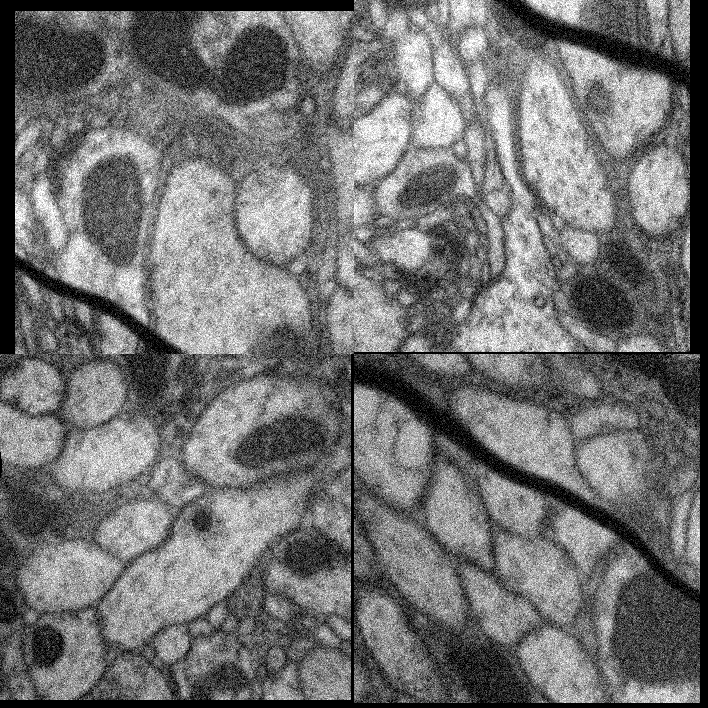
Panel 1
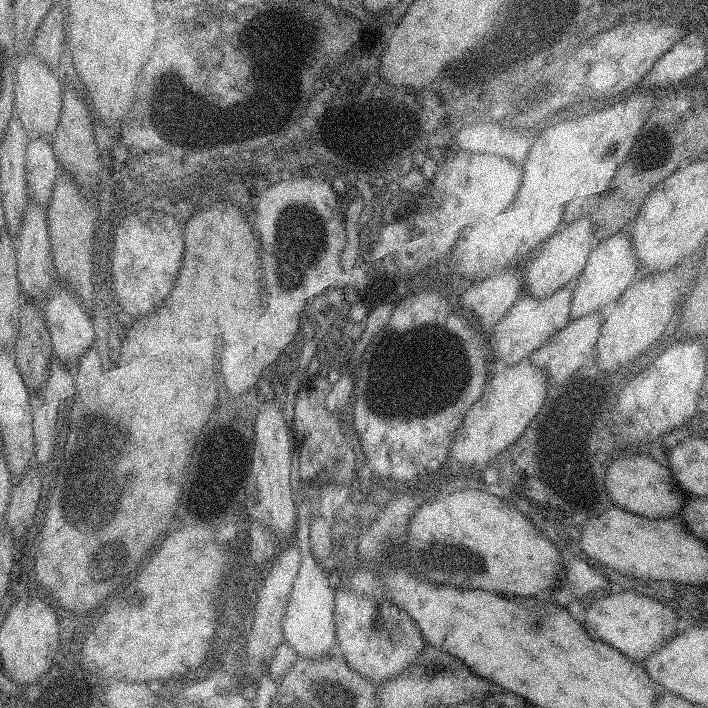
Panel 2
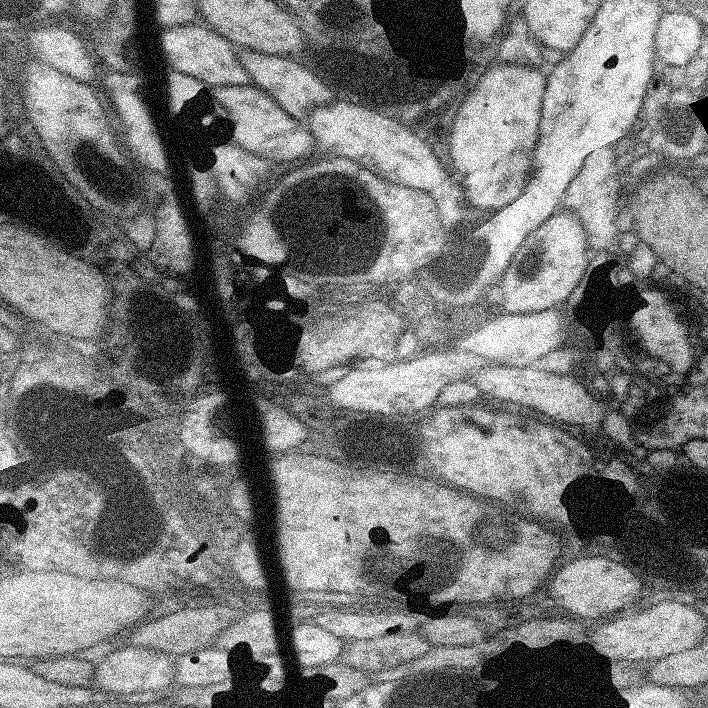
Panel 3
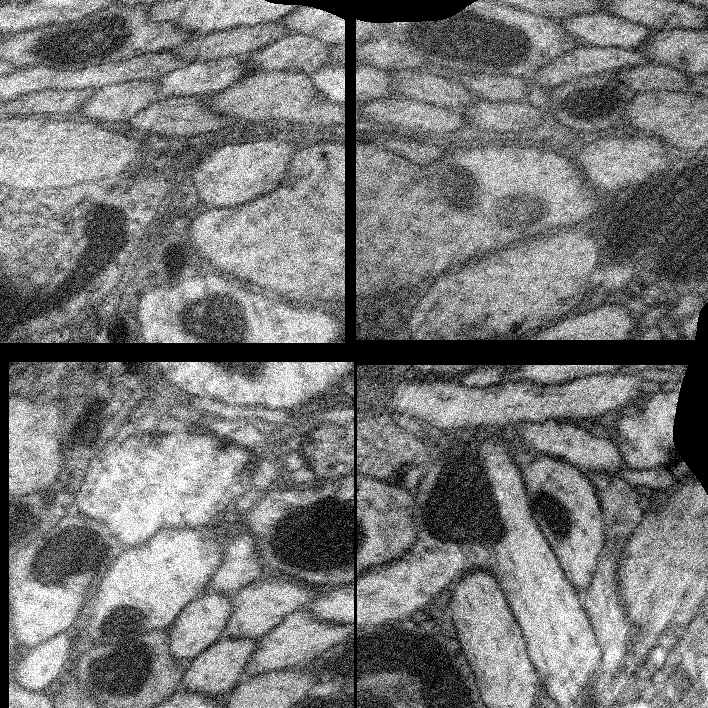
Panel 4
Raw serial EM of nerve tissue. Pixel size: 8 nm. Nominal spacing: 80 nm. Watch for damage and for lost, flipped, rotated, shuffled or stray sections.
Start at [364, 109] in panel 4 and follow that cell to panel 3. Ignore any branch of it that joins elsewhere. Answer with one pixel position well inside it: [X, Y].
[349, 626]

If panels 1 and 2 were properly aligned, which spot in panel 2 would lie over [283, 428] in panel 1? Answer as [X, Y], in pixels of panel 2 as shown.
[435, 547]

